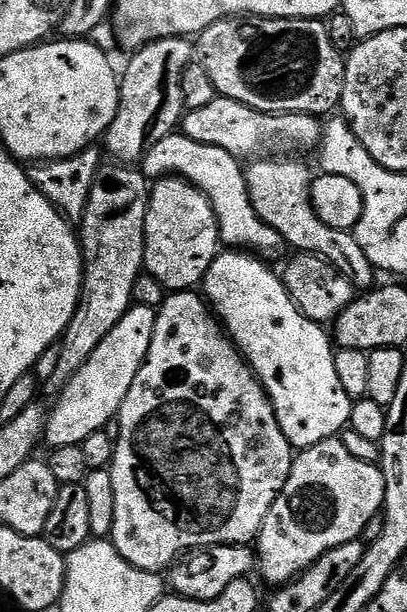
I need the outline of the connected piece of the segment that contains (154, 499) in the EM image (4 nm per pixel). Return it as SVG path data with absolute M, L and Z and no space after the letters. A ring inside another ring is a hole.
M179 290L170 293L164 302L156 307L156 311L155 336L151 336L151 348L147 352L145 363L135 376L135 384L131 384L131 392L127 392L121 405L121 431L116 431L115 434L111 463L115 484L115 524L111 535L113 547L119 552L119 556L123 556L123 560L127 560L127 564L152 574L168 571L169 565L187 550L219 544L239 546L252 543L261 533L261 525L271 504L275 504L279 492L287 484L287 476L291 472L295 457L293 445L289 443L287 436L283 436L283 428L279 428L279 420L273 411L268 392L245 361L244 354L234 346L232 338L227 336L220 321L211 313L206 299L193 290Z

